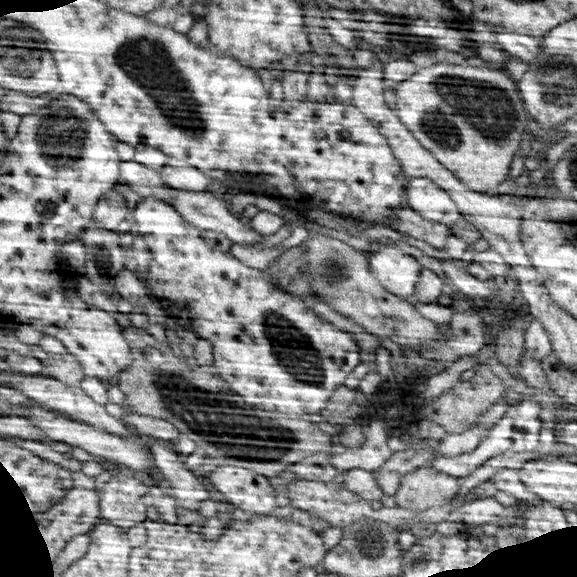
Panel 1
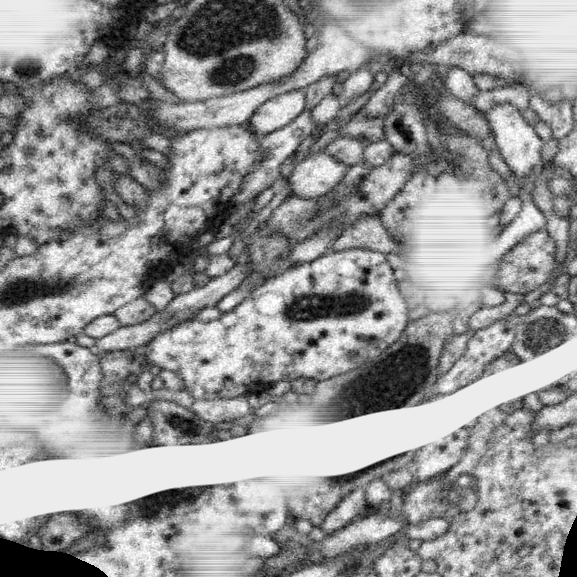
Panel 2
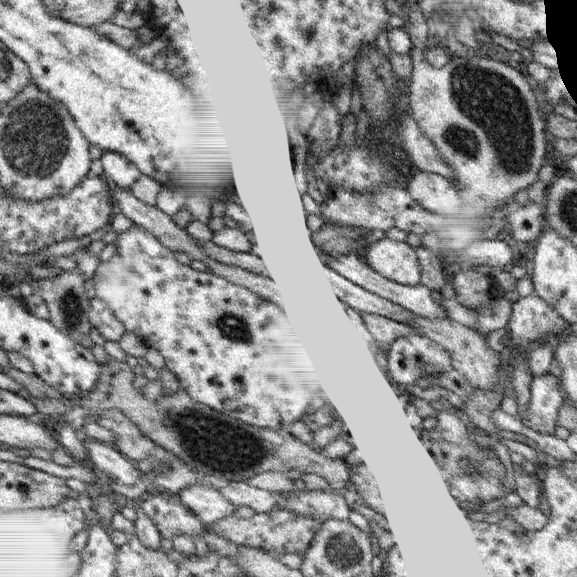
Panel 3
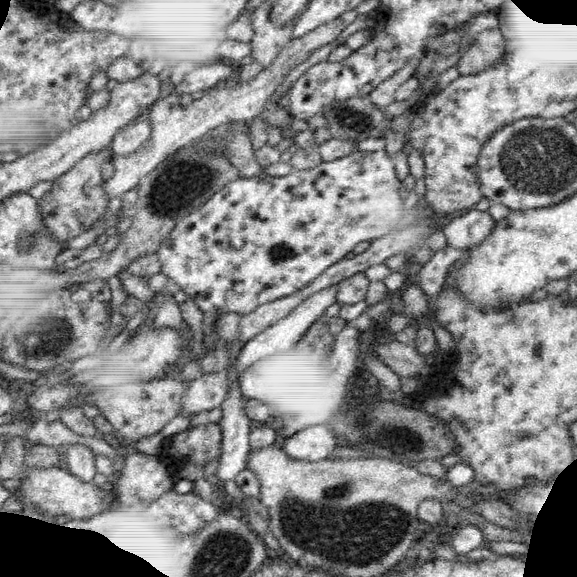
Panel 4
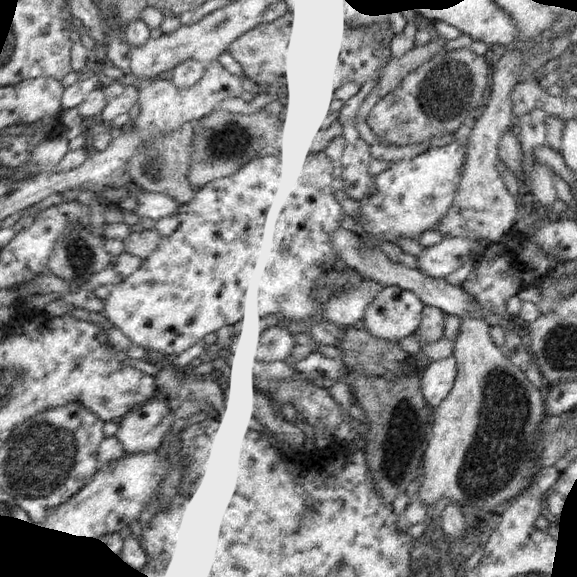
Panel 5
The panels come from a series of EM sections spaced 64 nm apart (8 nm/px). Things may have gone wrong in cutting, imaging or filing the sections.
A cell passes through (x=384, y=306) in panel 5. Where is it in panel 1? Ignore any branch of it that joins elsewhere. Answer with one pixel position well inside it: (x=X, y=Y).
(x=397, y=270)

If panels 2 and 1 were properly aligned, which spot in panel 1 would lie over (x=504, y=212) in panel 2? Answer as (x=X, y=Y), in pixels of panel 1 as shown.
(x=459, y=440)

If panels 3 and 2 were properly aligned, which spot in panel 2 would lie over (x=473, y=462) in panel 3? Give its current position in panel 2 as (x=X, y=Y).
(x=525, y=241)

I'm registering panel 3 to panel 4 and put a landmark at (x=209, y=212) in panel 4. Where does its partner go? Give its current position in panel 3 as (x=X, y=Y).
(x=229, y=405)

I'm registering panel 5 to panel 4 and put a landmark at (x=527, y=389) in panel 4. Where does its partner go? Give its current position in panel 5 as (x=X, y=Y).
(x=296, y=551)

